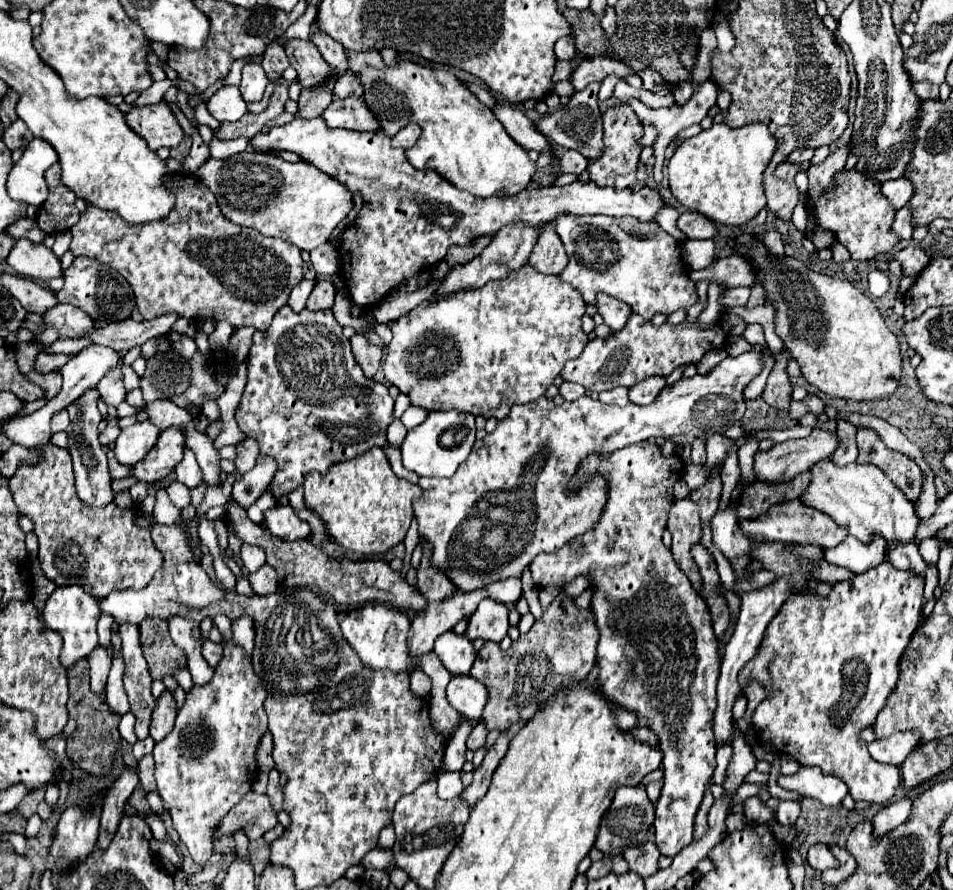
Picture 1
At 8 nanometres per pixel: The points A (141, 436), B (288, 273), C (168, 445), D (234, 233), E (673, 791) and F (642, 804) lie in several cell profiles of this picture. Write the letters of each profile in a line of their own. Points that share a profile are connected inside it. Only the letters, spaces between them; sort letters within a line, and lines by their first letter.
A
B D
C
E
F

